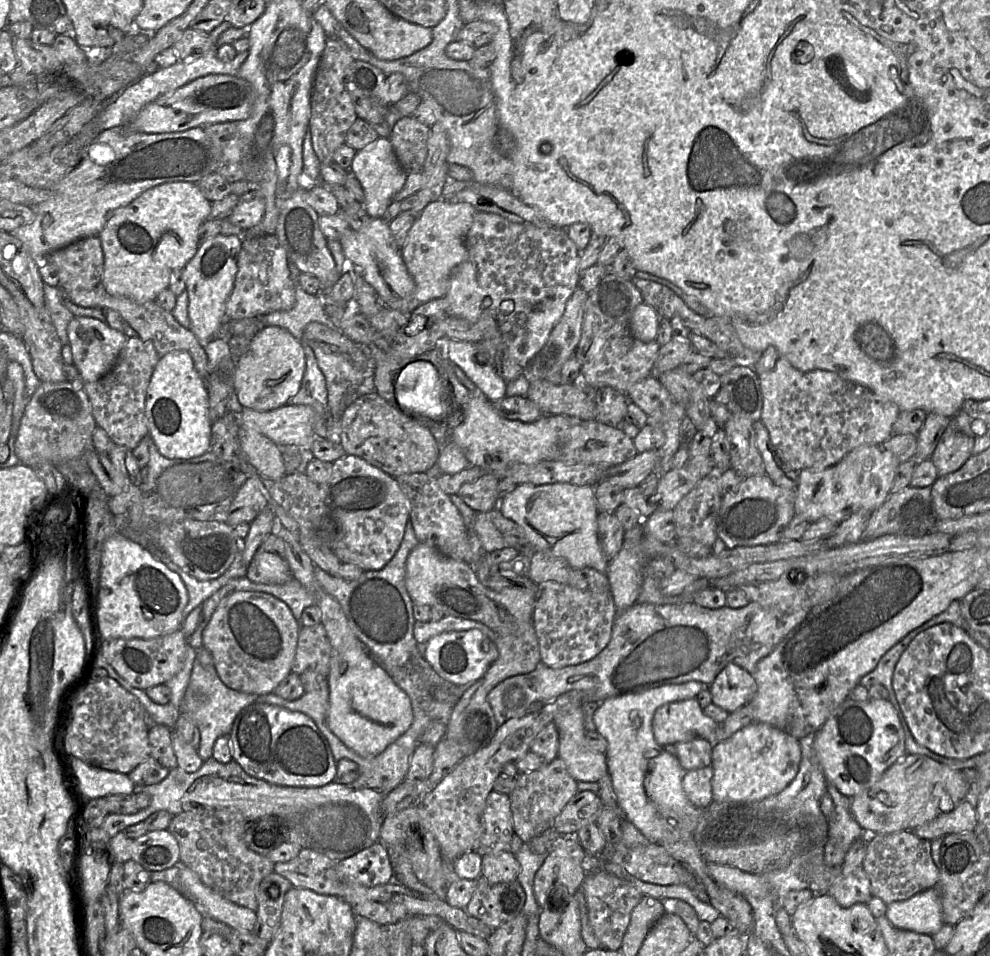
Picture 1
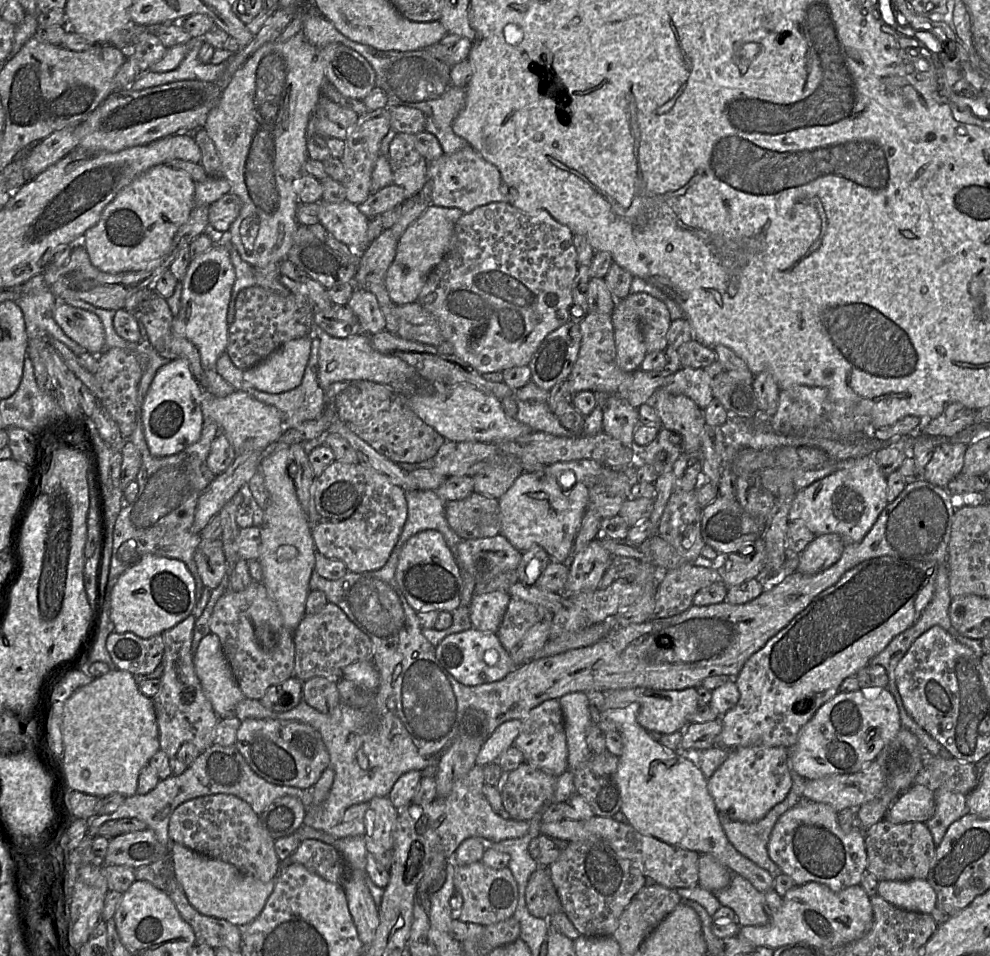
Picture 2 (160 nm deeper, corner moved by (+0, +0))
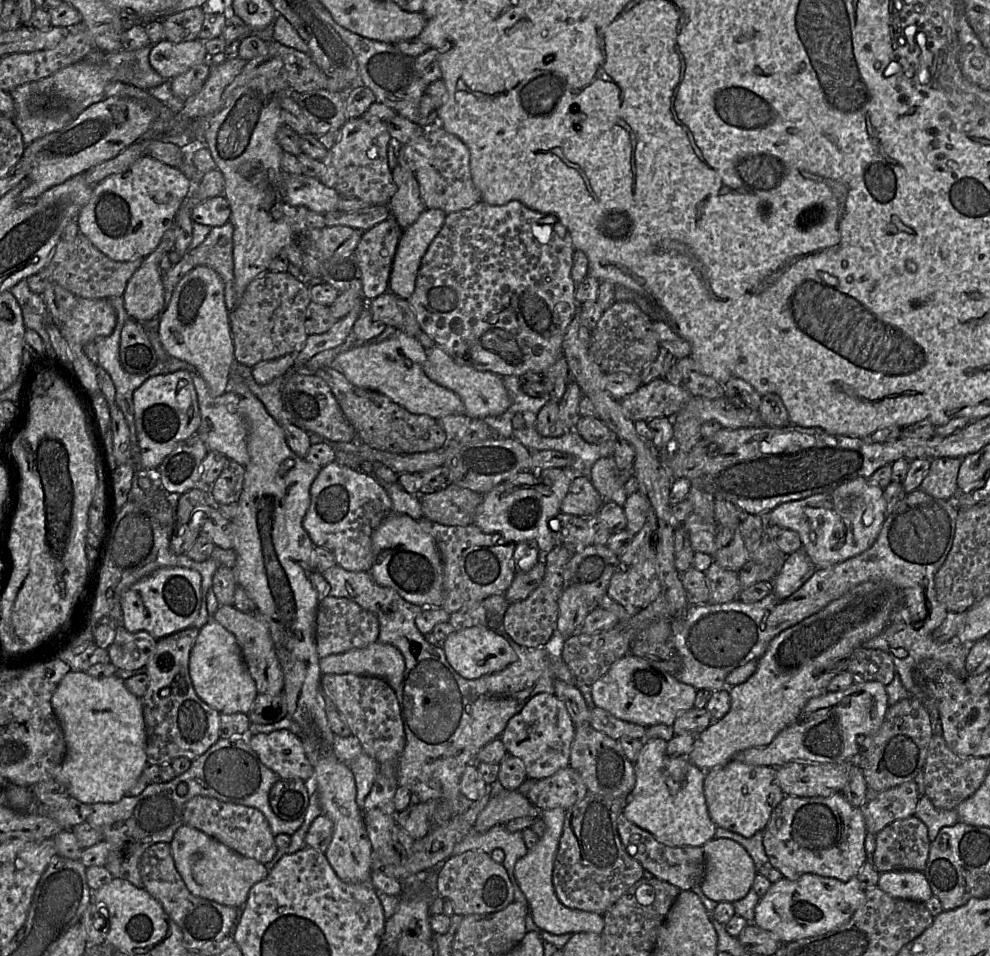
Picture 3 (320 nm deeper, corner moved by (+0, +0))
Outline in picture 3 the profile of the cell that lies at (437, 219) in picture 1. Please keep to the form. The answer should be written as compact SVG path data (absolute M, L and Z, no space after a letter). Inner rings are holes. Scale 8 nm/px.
M426 208L417 220L404 230L392 261L389 291L408 300L414 292L421 260L441 230L447 213Z

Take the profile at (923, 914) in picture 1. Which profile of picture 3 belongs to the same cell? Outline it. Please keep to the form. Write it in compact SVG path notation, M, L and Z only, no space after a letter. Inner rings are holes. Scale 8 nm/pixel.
M916 870L881 872L878 887L895 898L921 903L925 903L933 895L924 873Z

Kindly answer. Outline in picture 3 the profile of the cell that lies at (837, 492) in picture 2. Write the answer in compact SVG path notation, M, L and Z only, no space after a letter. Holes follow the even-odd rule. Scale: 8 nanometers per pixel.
M864 477L829 492L785 502L767 513L770 526L785 527L799 534L802 548L820 569L827 569L869 549L875 543L885 518L883 489Z

